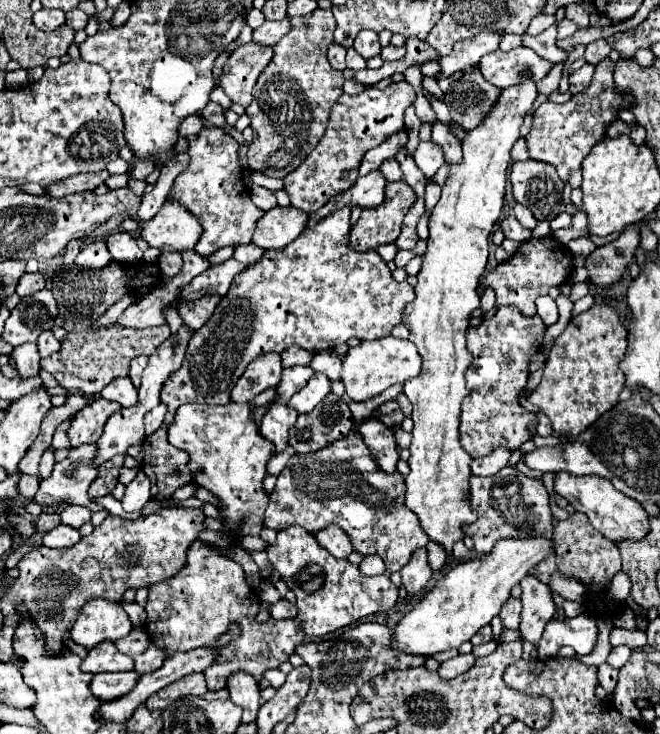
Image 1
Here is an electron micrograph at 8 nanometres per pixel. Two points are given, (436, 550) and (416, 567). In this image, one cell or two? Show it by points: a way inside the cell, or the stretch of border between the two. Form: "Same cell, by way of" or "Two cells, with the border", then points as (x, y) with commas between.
Two cells, with the border (426, 548), (428, 565), (434, 570)

